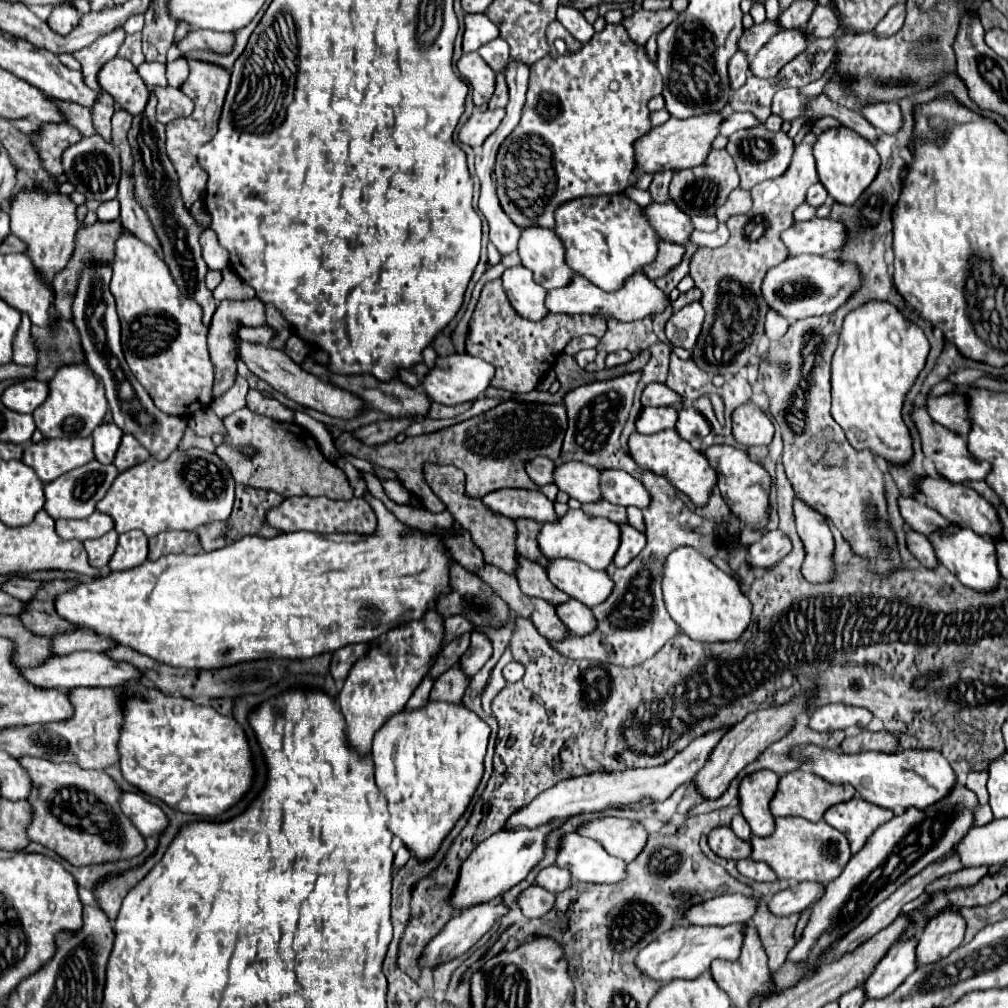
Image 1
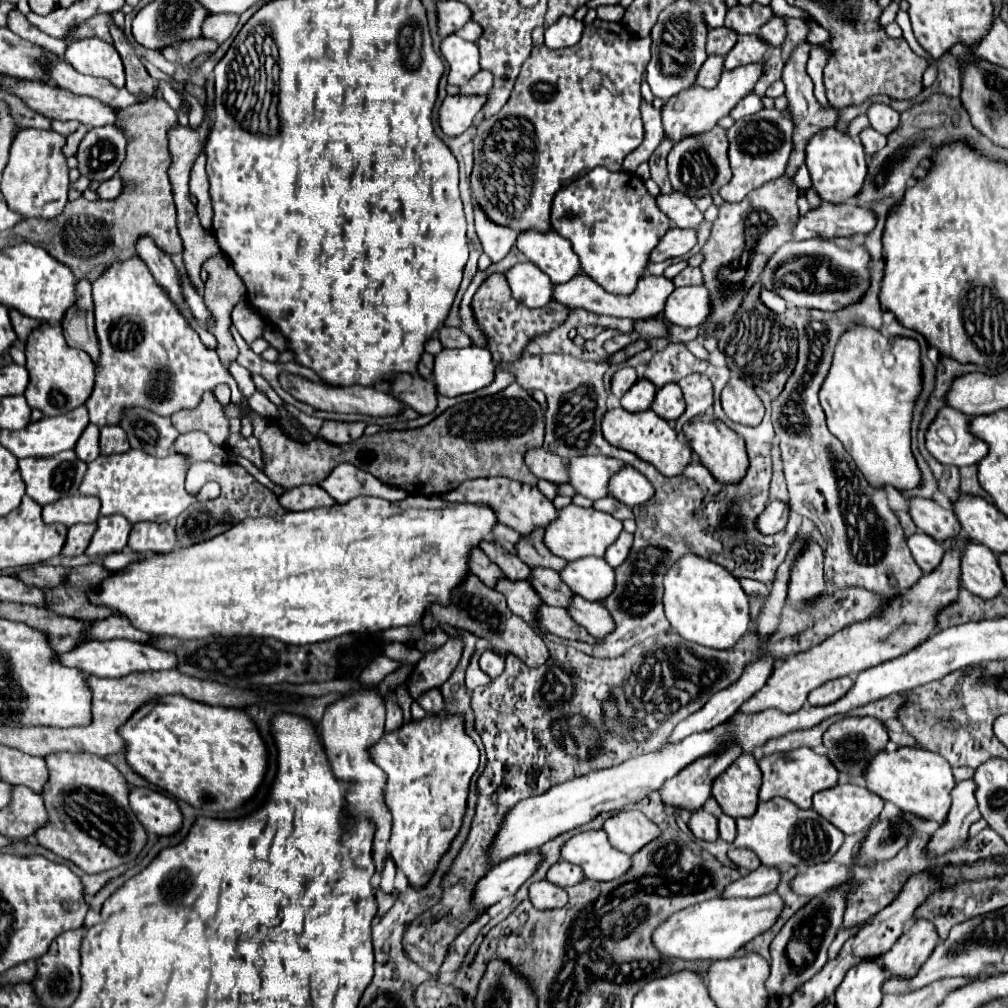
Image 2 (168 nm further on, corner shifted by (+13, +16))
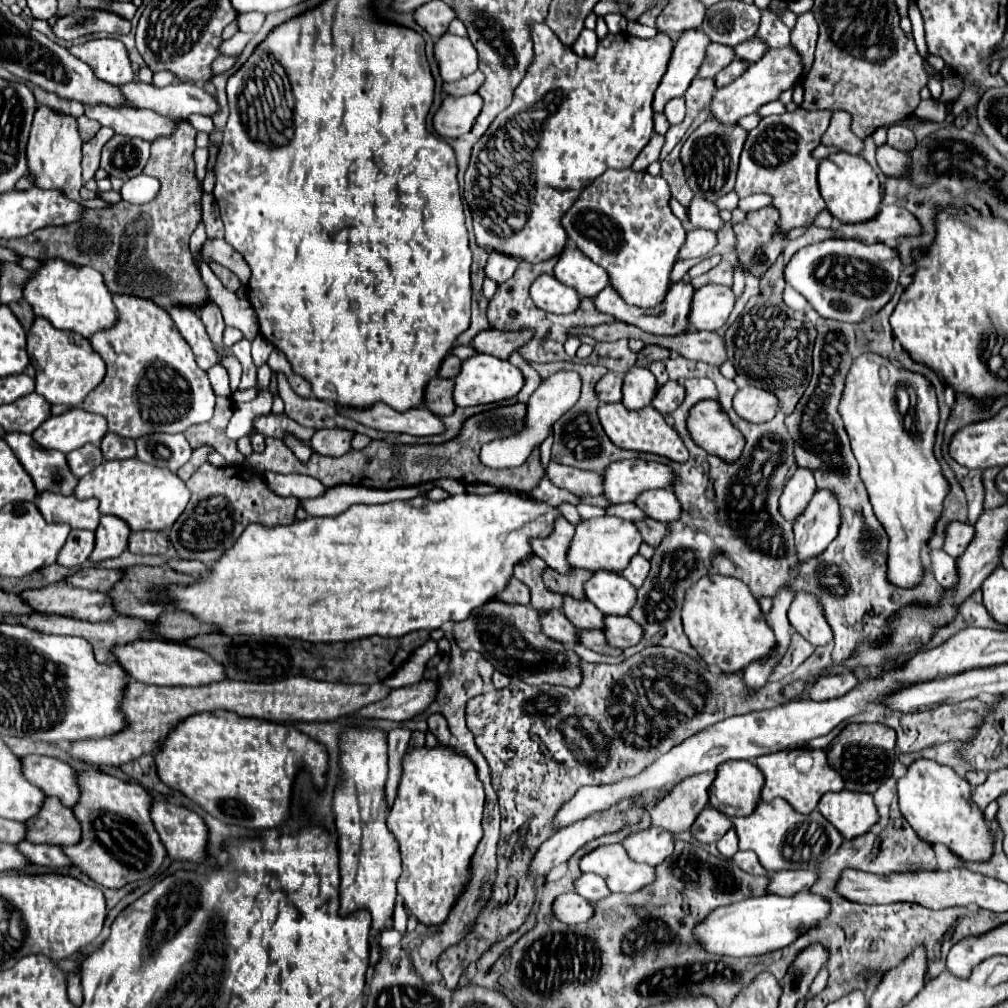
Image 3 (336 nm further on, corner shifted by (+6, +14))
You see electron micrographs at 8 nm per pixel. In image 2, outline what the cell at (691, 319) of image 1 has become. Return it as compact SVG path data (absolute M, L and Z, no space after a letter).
M704 286L676 288L672 296L668 296L664 308L664 318L682 328L700 326L708 314L708 290Z

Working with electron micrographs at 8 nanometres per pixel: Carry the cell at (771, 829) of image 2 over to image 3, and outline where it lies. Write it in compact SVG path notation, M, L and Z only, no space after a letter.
M783 798L759 802L753 814L745 818L731 818L731 822L739 838L739 850L753 850L769 874L779 870L815 868L819 866L819 860L835 854L843 842L843 836L817 810L809 816L801 816Z

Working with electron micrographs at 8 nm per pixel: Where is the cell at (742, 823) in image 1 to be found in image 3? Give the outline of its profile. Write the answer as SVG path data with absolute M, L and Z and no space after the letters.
M729 830L719 842L717 842L717 850L725 856L725 858L731 858L739 848L737 848L737 836L735 836L735 830Z

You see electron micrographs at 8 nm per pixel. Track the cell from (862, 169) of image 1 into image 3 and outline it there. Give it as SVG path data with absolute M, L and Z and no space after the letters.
M837 152L825 158L819 166L819 192L827 204L827 210L843 224L859 224L875 218L881 206L881 184L873 168L863 156L849 152Z

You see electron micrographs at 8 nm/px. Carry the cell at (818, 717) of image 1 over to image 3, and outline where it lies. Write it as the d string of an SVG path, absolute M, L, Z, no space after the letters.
M847 672L847 674L831 674L827 678L819 678L811 690L809 690L809 698L821 702L821 700L831 700L831 698L839 698L847 692L851 692L857 686L857 678Z

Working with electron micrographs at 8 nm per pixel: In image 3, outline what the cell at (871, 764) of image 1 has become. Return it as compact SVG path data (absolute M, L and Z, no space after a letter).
M917 760L907 768L907 774L897 780L899 808L911 824L919 840L927 844L945 844L955 856L965 862L985 862L993 856L995 836L985 822L983 812L971 800L971 784L957 776L953 768L933 760Z

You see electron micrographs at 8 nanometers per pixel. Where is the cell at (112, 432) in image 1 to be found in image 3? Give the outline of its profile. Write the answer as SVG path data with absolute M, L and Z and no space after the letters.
M81 446L79 450L73 450L71 454L67 454L67 464L71 466L71 472L77 478L83 478L85 474L89 474L101 462L103 462L103 454L97 446Z

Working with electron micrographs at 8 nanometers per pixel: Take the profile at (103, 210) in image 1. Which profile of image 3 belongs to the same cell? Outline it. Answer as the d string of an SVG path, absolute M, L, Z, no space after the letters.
M139 174L131 180L127 180L121 188L123 200L127 200L131 204L147 204L155 198L157 192L159 192L159 182L145 174Z

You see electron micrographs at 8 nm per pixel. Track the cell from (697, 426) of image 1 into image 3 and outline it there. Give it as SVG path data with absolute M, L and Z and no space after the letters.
M667 382L657 388L657 394L655 394L651 406L657 408L661 414L671 414L673 410L679 408L679 404L683 402L683 396L685 396L683 384Z

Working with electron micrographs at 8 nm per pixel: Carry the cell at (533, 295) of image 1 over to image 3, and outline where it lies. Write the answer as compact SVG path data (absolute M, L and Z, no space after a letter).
M541 274L531 284L531 298L537 308L551 314L571 314L579 308L581 302L575 288L569 288L547 274Z

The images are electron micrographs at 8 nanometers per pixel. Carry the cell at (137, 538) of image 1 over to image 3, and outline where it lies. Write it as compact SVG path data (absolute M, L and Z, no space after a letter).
M101 516L99 526L95 530L95 548L89 556L91 562L101 562L107 558L117 558L127 548L127 538L131 530L121 518Z

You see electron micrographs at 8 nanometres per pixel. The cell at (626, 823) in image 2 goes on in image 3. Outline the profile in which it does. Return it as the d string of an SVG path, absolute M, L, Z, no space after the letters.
M647 828L643 832L631 834L623 846L635 862L659 866L671 856L673 834L663 828Z

